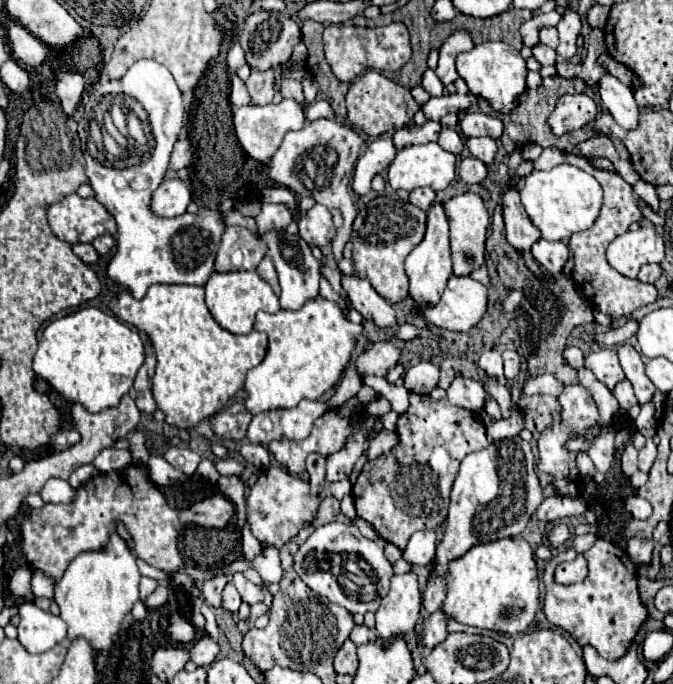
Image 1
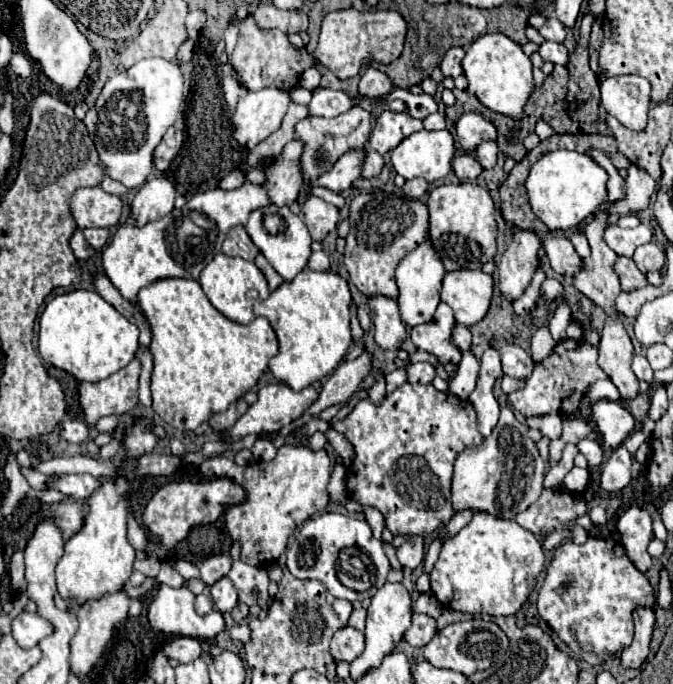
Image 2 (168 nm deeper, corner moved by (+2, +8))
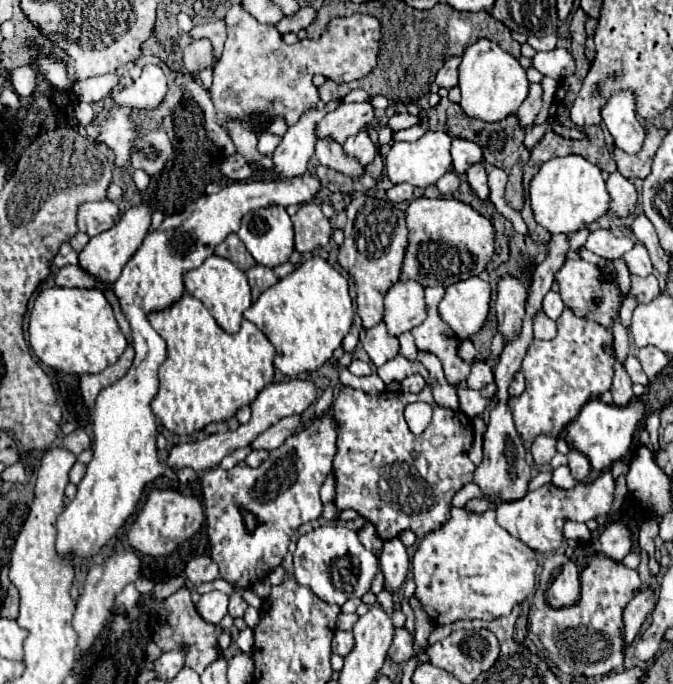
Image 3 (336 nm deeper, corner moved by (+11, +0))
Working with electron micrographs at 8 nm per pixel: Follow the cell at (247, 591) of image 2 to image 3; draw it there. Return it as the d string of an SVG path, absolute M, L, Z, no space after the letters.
M234 585L234 587L236 587L236 593L230 595L230 605L228 605L228 615L230 615L232 619L242 617L244 611L246 611L246 607L248 607L248 603L246 603L246 601L242 599L242 595L240 595L240 587L238 587L238 585Z

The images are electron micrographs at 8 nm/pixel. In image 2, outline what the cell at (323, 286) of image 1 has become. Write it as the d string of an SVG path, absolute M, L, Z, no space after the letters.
M315 251L309 259L309 269L311 271L329 271L329 257L325 251Z

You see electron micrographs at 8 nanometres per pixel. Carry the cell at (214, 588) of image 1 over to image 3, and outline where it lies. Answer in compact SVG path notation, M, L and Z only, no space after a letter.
M194 557L188 565L186 565L186 577L194 583L194 585L202 585L208 581L218 579L218 565L208 557Z

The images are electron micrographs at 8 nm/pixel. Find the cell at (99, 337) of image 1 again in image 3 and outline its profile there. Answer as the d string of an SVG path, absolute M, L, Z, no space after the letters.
M42 289L30 313L30 345L38 359L64 373L100 373L126 349L126 337L100 289Z

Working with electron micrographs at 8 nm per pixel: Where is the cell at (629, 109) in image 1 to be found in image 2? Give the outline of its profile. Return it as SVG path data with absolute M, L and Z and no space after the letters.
M637 75L609 77L601 81L601 105L621 125L641 131L647 125L647 109L651 105L649 89L649 81Z

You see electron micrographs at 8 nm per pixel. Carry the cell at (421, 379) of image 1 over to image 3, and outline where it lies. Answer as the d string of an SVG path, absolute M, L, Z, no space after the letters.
M410 375L410 377L406 377L402 383L400 383L400 389L404 391L404 393L420 393L422 389L426 387L426 381L424 381L424 377L420 377L420 375Z

